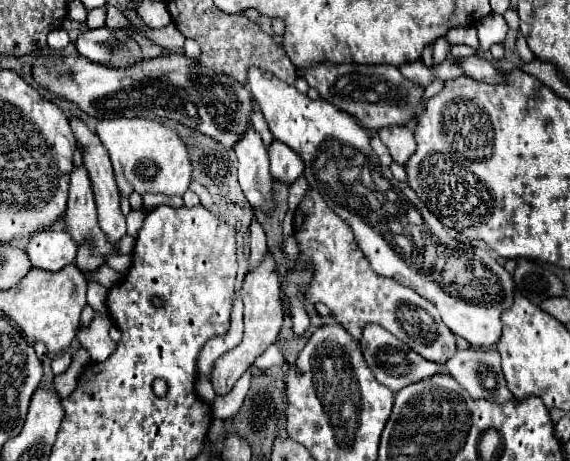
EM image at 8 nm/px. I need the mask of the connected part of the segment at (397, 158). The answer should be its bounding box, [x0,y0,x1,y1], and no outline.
[377,127,415,165]

